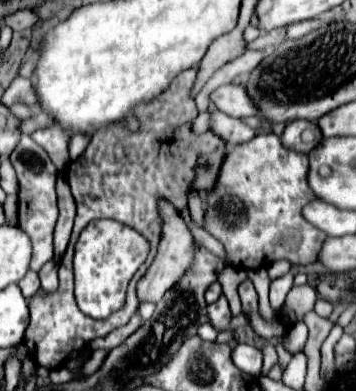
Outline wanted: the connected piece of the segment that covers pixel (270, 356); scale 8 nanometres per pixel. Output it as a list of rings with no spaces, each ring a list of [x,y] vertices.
[[[269,345],[269,347],[263,347],[263,375],[277,363],[277,353],[275,353],[275,347]]]

